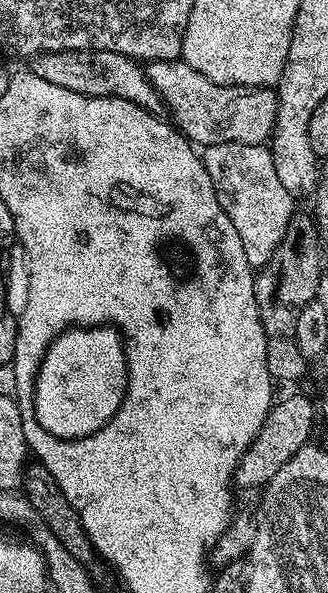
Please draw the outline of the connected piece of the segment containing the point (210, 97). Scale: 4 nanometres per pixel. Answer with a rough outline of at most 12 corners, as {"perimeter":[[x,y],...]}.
{"perimeter":[[187,62],[145,67],[191,143],[269,143],[278,95]]}

